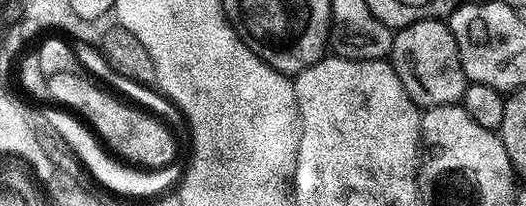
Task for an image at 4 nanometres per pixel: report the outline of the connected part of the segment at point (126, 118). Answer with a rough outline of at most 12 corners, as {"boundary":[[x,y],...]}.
{"boundary":[[110,89],[79,98],[102,139],[135,161],[167,162],[177,141]]}

